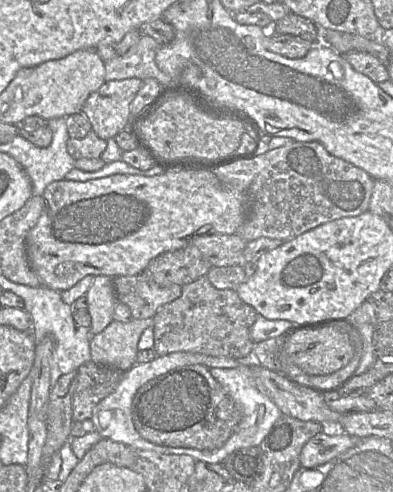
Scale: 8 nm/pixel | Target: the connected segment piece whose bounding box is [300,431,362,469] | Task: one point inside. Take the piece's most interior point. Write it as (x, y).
(320, 449)

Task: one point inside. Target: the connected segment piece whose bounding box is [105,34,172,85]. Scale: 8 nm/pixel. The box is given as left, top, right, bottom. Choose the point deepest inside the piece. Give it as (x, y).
(140, 61)

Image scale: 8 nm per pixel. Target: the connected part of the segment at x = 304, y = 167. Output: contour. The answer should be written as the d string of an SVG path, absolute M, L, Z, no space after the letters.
M316 141L293 142L269 150L250 160L238 161L215 172L219 181L229 189L237 189L247 196L247 217L237 234L246 243L260 237L290 241L324 223L343 217L358 216L369 210L375 179L363 169L330 154Z

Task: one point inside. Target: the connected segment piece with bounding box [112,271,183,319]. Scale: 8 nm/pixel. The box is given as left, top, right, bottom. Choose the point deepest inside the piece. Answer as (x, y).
(144, 297)

